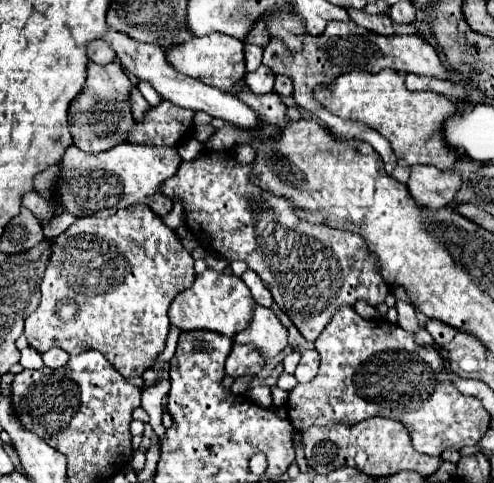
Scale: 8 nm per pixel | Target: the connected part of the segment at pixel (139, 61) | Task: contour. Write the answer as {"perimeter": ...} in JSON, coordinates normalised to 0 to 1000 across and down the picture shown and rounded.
{"perimeter":[[[217,64],[213,77],[209,77],[225,97],[229,106],[237,110],[237,122],[241,130],[261,147],[269,151],[277,164],[294,164],[310,176],[310,184],[330,201],[330,205],[342,205],[346,213],[362,217],[362,222],[374,222],[374,226],[391,226],[391,230],[415,230],[423,234],[427,242],[443,242],[476,263],[492,263],[492,267],[516,267],[532,255],[532,246],[524,242],[520,230],[512,230],[504,217],[496,217],[484,201],[468,197],[468,193],[451,193],[447,184],[435,184],[435,180],[423,180],[391,159],[379,159],[379,155],[366,155],[362,147],[350,147],[350,139],[342,139],[338,122],[334,122],[334,106],[330,97],[322,93],[310,93],[310,89],[285,89],[285,85],[269,85],[265,77],[257,77],[253,68],[237,68],[237,64]]]}

